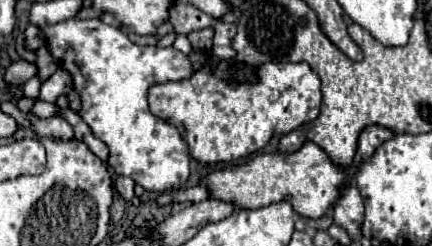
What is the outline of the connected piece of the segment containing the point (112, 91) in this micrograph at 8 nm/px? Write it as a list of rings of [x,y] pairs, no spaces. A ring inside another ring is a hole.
[[[65,20],[43,28],[51,54],[61,54],[61,64],[73,76],[73,88],[81,94],[81,118],[109,148],[109,166],[131,176],[145,190],[163,192],[181,188],[189,178],[189,150],[177,128],[153,116],[147,106],[147,90],[153,82],[183,80],[193,74],[189,58],[175,48],[137,46],[115,26],[95,20]]]

